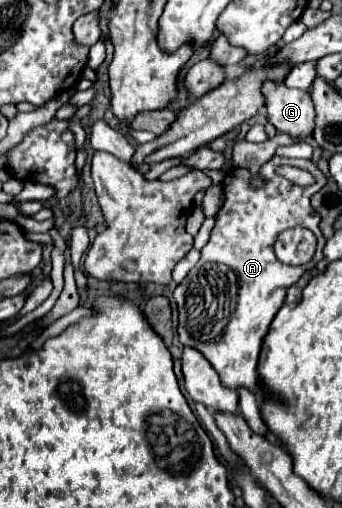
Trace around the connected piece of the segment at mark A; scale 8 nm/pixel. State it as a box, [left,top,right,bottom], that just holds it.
[174,155,326,401]

